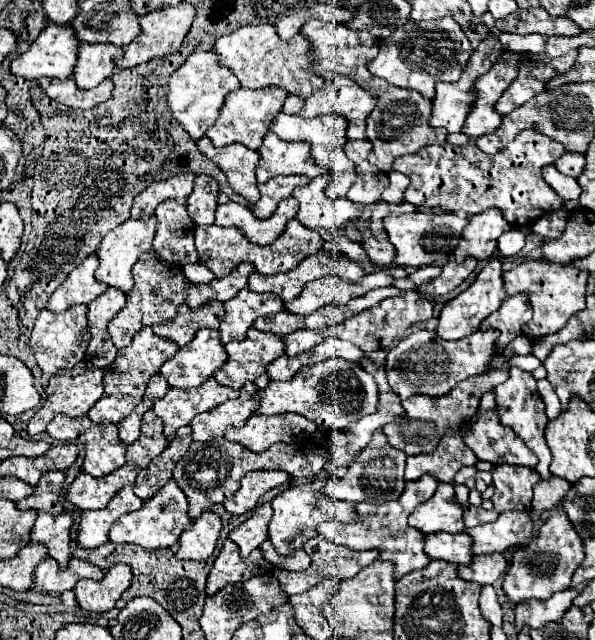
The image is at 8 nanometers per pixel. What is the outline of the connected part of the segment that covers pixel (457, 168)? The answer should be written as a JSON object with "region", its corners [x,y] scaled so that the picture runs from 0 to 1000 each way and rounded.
{"region":[[[876,205],[845,236],[839,236],[832,242],[812,239],[802,227],[778,227],[778,230],[758,227],[758,223],[718,227],[711,233],[704,233],[701,239],[671,245],[664,252],[664,267],[674,267],[691,280],[691,289],[681,298],[681,314],[687,314],[694,320],[718,323],[718,327],[741,323],[741,327],[761,330],[761,333],[778,330],[785,336],[802,336],[805,330],[815,330],[818,323],[839,323],[859,352],[886,355],[916,333],[950,327],[953,314],[943,311],[909,277],[909,264],[916,258],[929,258],[946,239],[950,239],[946,227],[939,227],[933,217],[919,217],[919,211],[906,211],[903,205]]]}

